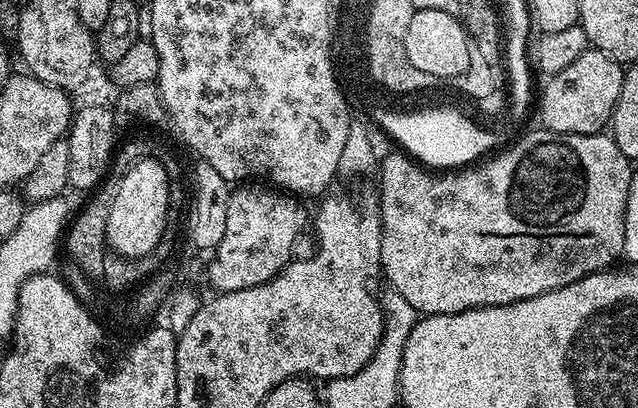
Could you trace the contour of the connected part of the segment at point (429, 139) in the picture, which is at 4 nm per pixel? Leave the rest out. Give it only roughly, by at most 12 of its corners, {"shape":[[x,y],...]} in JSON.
{"shape":[[434,111],[394,116],[394,143],[438,171],[497,148],[470,119]]}

